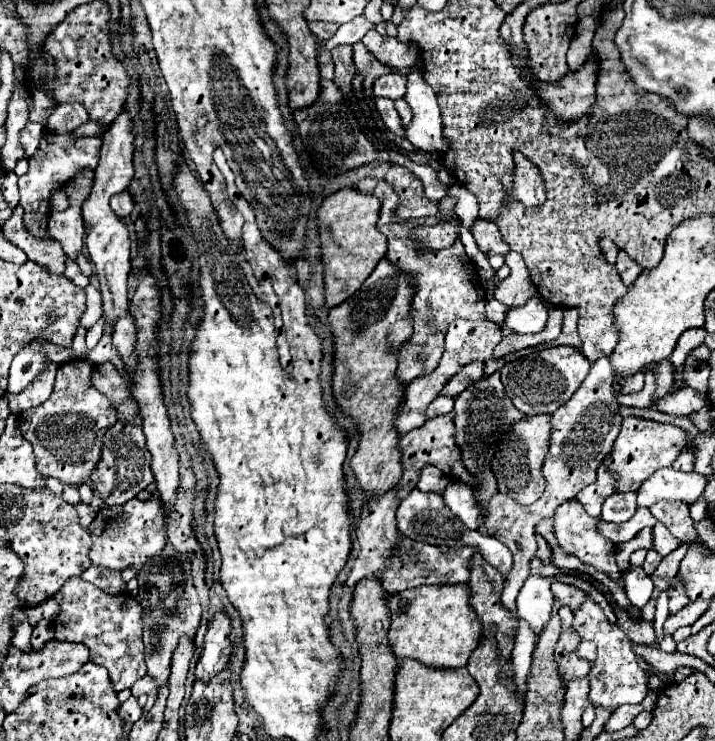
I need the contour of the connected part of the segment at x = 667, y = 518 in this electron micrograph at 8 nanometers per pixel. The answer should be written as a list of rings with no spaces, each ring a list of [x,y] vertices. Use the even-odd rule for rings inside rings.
[[[658,501],[650,507],[650,511],[680,541],[684,541],[684,543],[696,541],[698,535],[694,529],[694,521],[690,519],[690,513],[688,513],[688,503],[684,503],[684,501]]]

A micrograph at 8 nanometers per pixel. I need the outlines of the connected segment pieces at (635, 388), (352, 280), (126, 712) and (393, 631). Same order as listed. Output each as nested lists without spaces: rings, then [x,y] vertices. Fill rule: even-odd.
[[[642,372],[634,373],[632,377],[628,377],[622,385],[624,393],[638,393],[645,384],[645,374]]]
[[[344,187],[324,199],[318,211],[318,221],[322,231],[322,261],[328,307],[336,307],[346,301],[370,277],[378,261],[386,255],[386,239],[376,227],[380,207],[380,199],[376,199],[374,195],[360,193],[352,187]]]
[[[130,697],[128,701],[122,703],[122,707],[120,707],[120,717],[124,717],[128,725],[136,723],[136,721],[140,719],[140,715],[142,715],[142,707],[138,705],[138,699],[136,699],[136,697]]]
[[[424,585],[406,589],[388,599],[392,611],[392,627],[388,631],[390,647],[404,659],[418,659],[438,669],[458,669],[468,663],[482,633],[482,623],[470,607],[468,585]]]

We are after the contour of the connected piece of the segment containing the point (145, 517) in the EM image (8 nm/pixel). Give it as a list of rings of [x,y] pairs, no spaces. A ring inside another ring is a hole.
[[[150,497],[148,501],[132,499],[130,503],[124,503],[120,507],[104,507],[96,515],[90,527],[90,535],[94,541],[90,559],[94,565],[102,565],[116,571],[136,567],[140,571],[144,563],[152,555],[158,555],[166,545],[166,527],[160,501],[156,497]]]

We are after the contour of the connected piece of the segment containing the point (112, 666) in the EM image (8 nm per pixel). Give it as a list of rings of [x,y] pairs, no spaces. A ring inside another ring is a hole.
[[[80,577],[68,579],[60,591],[64,593],[64,599],[60,603],[60,613],[54,619],[56,641],[84,643],[90,649],[90,661],[108,669],[116,691],[132,687],[140,677],[144,677],[146,661],[142,643],[142,605],[128,593],[110,595]]]

